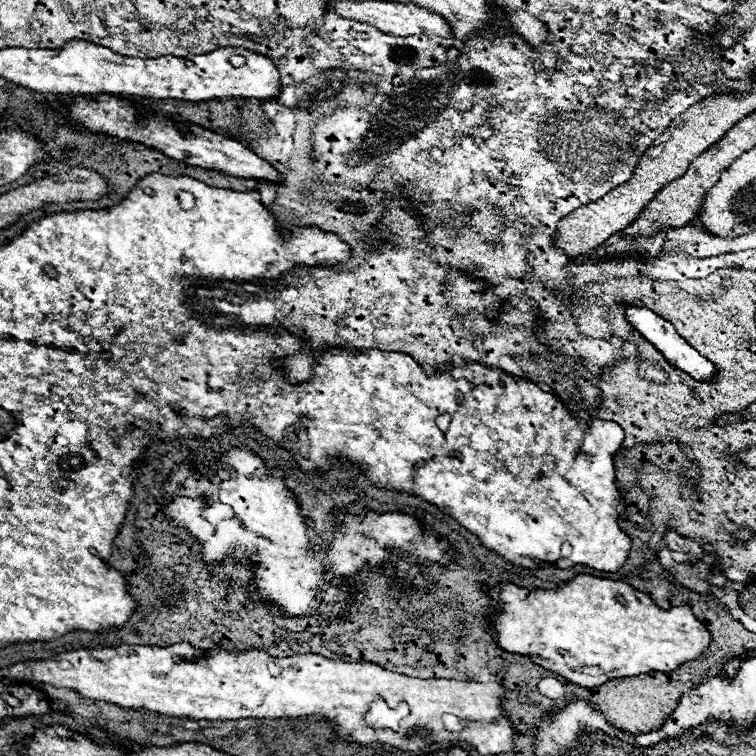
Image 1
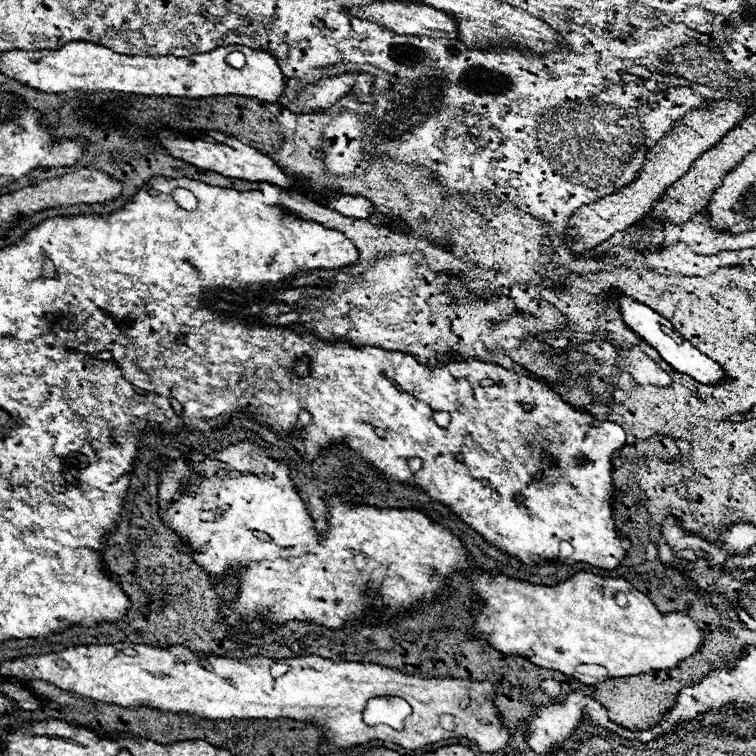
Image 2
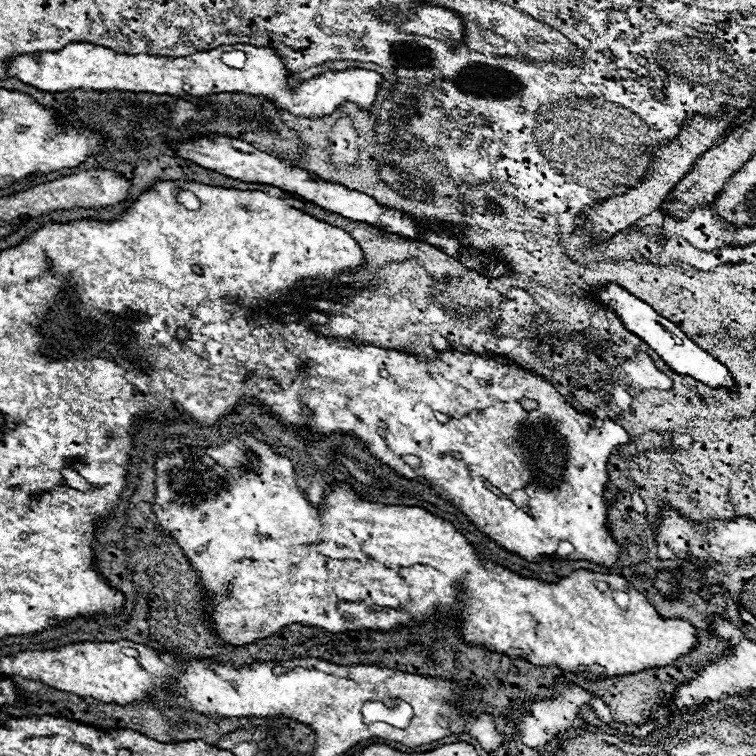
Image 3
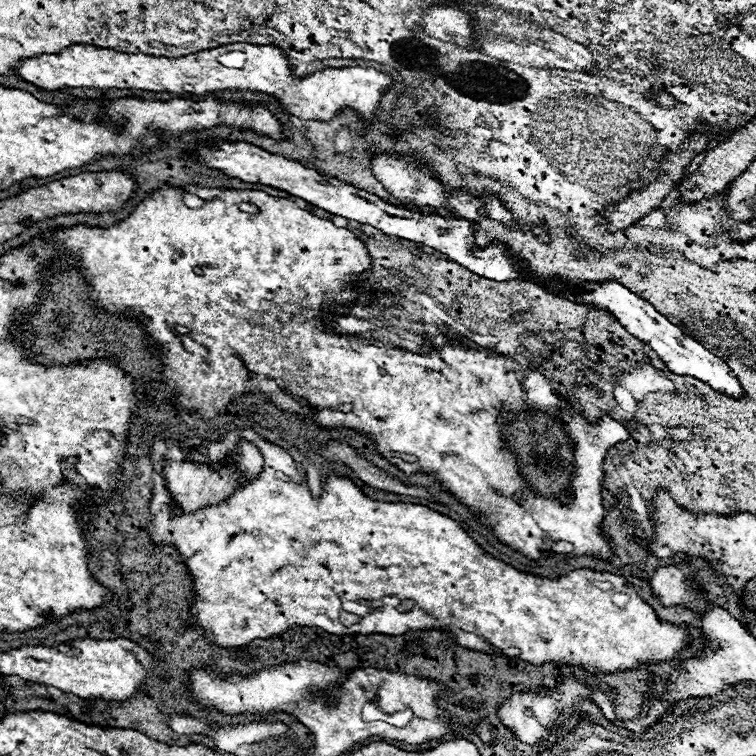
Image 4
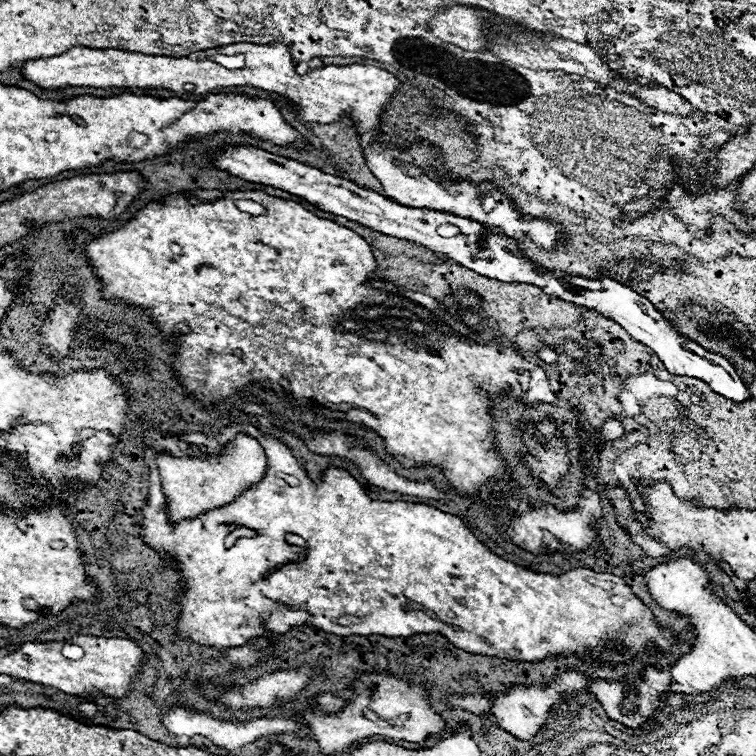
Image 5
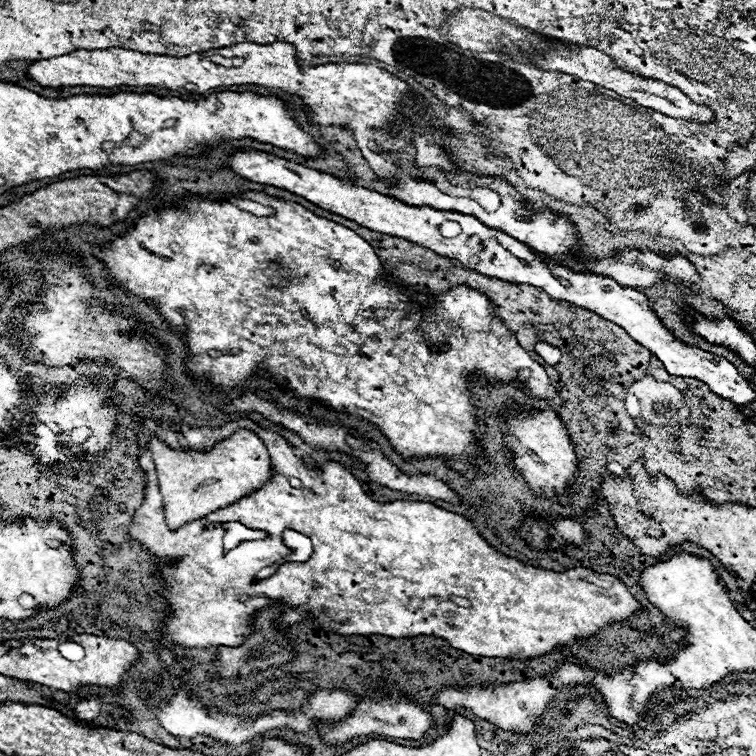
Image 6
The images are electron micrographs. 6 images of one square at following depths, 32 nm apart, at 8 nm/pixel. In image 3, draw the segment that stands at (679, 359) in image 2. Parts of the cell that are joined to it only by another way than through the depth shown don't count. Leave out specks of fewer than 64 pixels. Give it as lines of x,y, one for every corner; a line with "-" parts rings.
608,284
604,288
598,288
594,294
590,294
596,302
608,306
610,310
616,312
616,316
622,320
622,324
626,326
628,332
632,332
634,336
638,336
642,342
646,342
666,364
672,372
676,374
688,374
712,388
734,388
734,378
728,372
728,368
724,364
720,364
720,360
716,360
712,354
704,352
698,344
694,344
678,326
674,326
670,320
666,320
664,316
660,316
650,304
642,302
640,298
632,296
630,292
626,292
622,286
618,284

